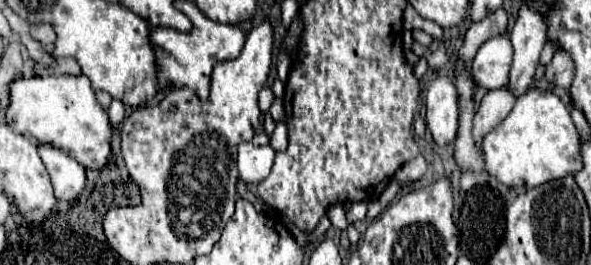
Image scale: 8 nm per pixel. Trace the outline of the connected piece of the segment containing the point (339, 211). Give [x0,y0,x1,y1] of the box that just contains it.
[326,204,348,230]

